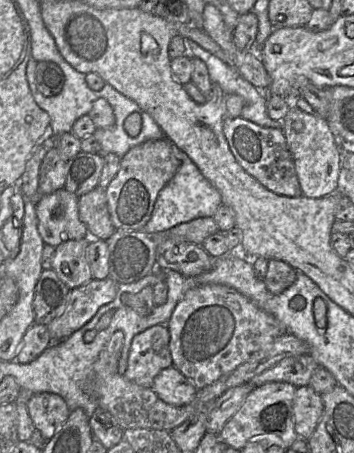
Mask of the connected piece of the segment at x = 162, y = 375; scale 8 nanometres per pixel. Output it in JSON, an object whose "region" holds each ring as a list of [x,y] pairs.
{"region":[[[173,365],[163,369],[153,380],[151,389],[165,403],[184,406],[191,403],[198,389]]]}

